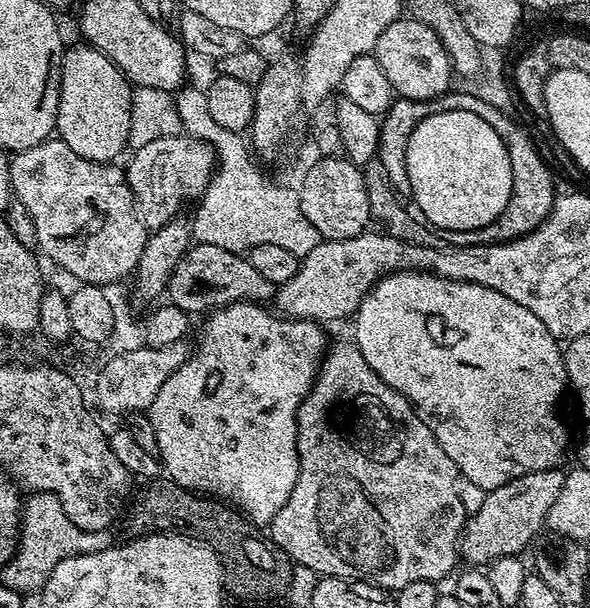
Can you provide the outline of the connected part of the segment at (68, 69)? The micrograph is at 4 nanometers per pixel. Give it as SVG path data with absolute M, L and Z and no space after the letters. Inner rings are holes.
M69 46L64 52L55 134L78 157L111 164L129 146L133 84L98 49Z

